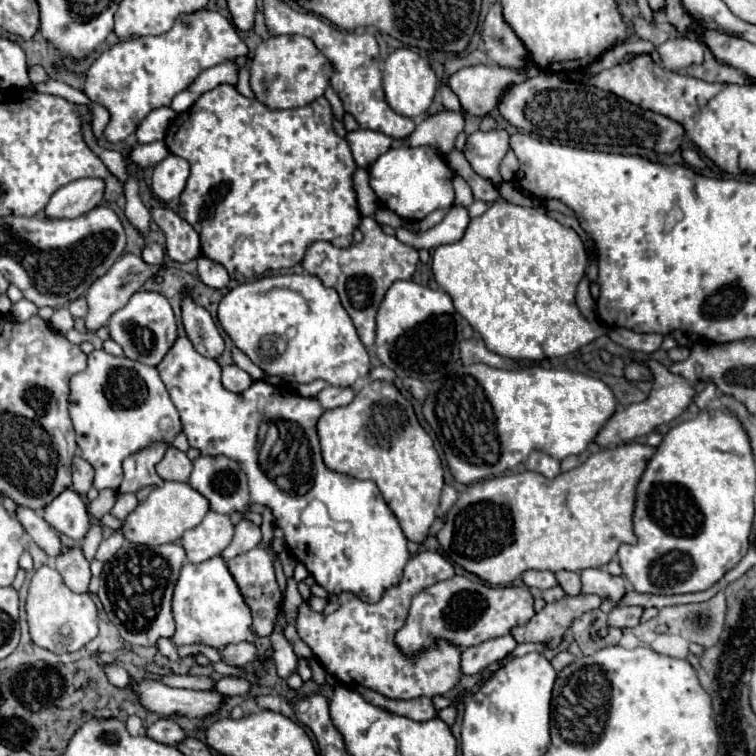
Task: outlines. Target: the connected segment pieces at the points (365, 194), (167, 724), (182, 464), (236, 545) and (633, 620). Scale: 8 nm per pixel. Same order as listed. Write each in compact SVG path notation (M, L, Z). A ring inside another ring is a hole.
M358 168L354 174L354 190L358 194L358 210L362 216L374 216L378 208L378 200L374 196L374 190L368 184L368 170Z
M162 718L162 720L154 722L150 728L146 728L146 736L150 736L156 742L168 744L168 746L174 746L176 742L186 738L182 728L174 720L170 720L170 718Z
M170 446L166 450L166 456L162 458L162 462L156 466L156 470L164 480L188 482L190 472L192 472L192 460L186 456L186 452Z
M240 520L234 528L234 540L230 542L230 546L224 548L222 552L222 558L224 560L230 560L242 552L248 552L252 548L256 548L262 540L262 534L260 534L260 528L256 524L252 524L250 520Z
M616 606L608 614L608 626L616 626L616 628L638 626L640 614L642 614L642 608L640 606Z

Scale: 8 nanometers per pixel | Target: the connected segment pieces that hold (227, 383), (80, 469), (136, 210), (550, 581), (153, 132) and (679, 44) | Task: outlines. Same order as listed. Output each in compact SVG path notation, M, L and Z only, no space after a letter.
M232 364L222 368L222 384L230 392L244 392L252 384L252 378L244 370Z
M76 456L76 458L72 460L72 478L74 478L72 488L84 498L86 492L92 488L94 468L92 468L82 456Z
M132 176L128 180L128 184L124 186L124 194L126 194L124 214L126 214L128 222L138 230L138 234L146 236L150 232L150 212L148 212L148 208L142 204L142 200L138 196L138 180L136 180L136 176Z
M526 570L522 574L522 582L528 588L540 588L540 590L546 590L546 588L552 588L558 584L554 572L542 572L542 570Z
M158 108L158 110L152 110L144 120L142 124L138 126L136 130L136 140L142 142L142 144L150 144L150 142L156 142L156 140L162 140L164 138L164 132L170 124L170 120L176 116L176 112L172 108Z
M676 38L666 40L656 48L662 58L662 66L666 70L682 70L690 68L690 64L702 64L704 60L704 46L698 40L690 38Z

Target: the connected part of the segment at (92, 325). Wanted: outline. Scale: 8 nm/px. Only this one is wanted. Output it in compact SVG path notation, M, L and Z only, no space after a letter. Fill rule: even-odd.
M124 254L120 260L114 262L114 266L110 268L110 272L106 272L106 276L100 276L98 280L94 280L94 284L88 288L86 292L86 300L88 300L88 316L86 316L86 326L88 330L98 330L102 324L108 322L108 318L120 310L128 298L140 290L140 286L150 280L152 276L156 276L156 272L160 270L160 266L150 266L140 262L138 256L134 254Z

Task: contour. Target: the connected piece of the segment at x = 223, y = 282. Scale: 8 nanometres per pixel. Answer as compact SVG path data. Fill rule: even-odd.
M204 256L198 258L198 276L210 288L226 288L230 282L226 268L214 260L204 258Z

